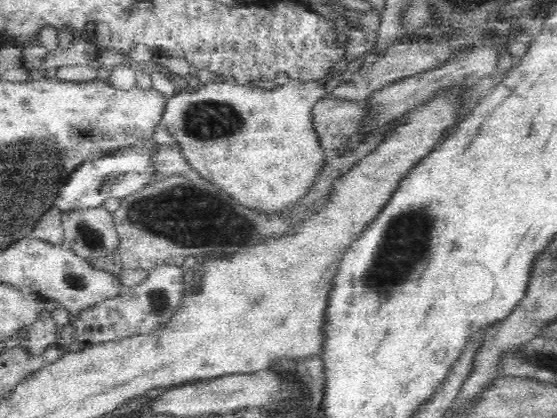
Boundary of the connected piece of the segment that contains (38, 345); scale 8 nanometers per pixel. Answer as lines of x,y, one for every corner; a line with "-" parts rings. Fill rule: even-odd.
42,306
36,320
28,326
27,339
23,341
26,349
32,354
44,352
48,346
52,346
59,339
60,328
56,325
52,312
46,306

